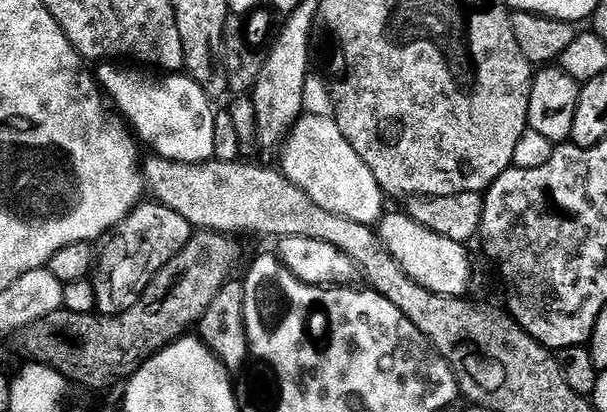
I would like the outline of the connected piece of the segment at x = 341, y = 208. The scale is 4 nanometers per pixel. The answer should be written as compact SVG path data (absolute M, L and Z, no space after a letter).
M307 114L300 118L286 135L282 150L282 174L309 196L313 196L313 204L321 204L321 208L326 208L328 212L349 216L349 220L357 220L369 227L374 227L383 217L383 190L377 184L373 172L369 172L365 160L353 152L334 117L322 118Z

